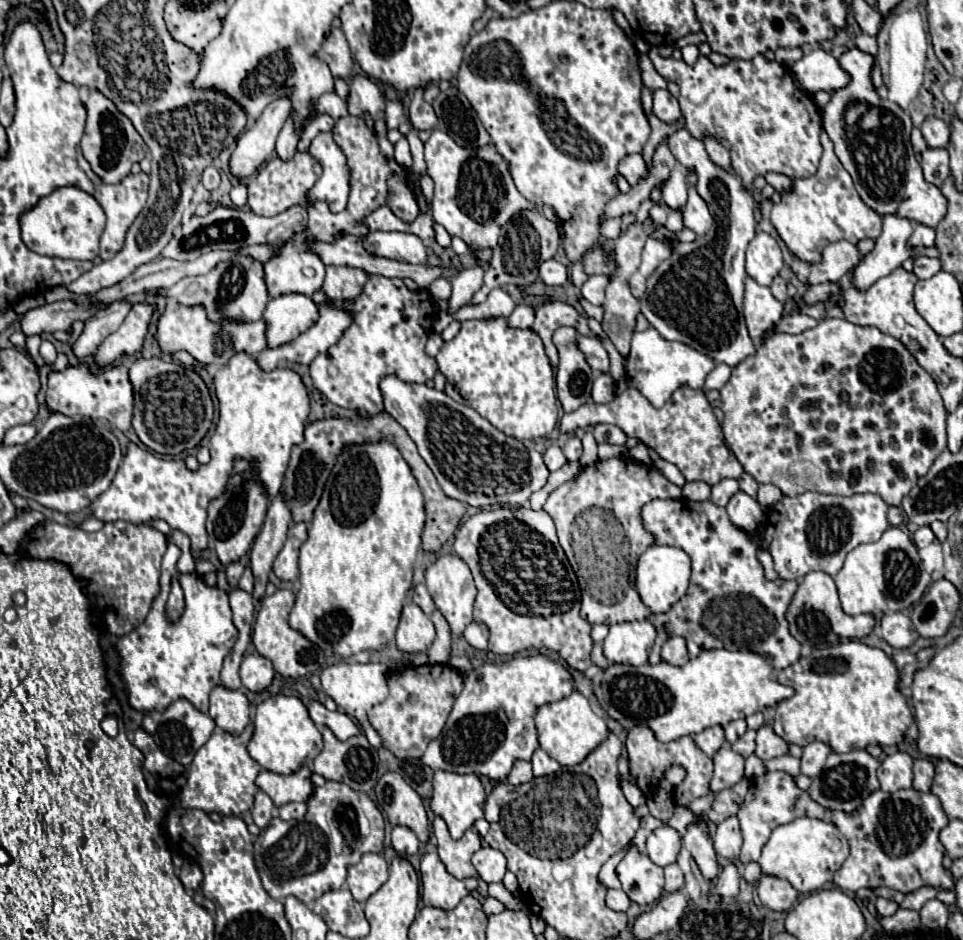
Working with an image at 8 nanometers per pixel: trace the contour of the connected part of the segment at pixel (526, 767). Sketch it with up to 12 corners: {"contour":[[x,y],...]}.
{"contour":[[517,762],[507,776],[513,786],[533,778],[529,762]]}

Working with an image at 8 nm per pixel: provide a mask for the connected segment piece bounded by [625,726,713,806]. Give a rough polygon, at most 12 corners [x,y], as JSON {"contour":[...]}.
{"contour":[[633,726],[625,746],[629,770],[645,796],[669,766],[683,766],[677,806],[709,792],[713,762],[691,736],[663,744]]}

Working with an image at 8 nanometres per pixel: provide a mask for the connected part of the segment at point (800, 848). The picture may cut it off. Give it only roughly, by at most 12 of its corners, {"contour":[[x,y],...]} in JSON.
{"contour":[[827,820],[777,826],[757,860],[803,894],[849,856]]}

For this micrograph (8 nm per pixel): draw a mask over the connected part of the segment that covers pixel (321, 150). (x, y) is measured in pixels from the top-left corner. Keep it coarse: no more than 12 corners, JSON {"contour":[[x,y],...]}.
{"contour":[[319,132],[309,154],[321,176],[303,208],[327,202],[343,212],[349,198],[349,166],[331,132]]}

